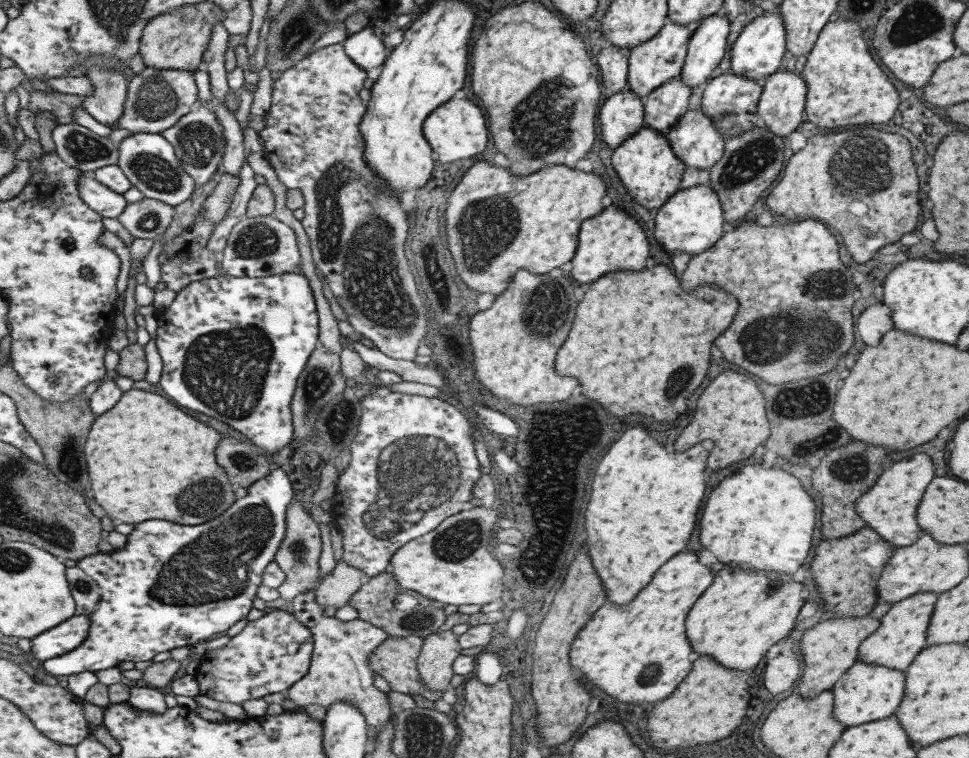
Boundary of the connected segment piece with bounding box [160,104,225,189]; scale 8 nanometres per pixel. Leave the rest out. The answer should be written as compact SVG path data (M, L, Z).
M194 105L192 110L177 119L173 126L161 131L160 135L173 147L174 155L179 161L180 167L185 174L193 179L195 189L213 177L222 159L225 143L222 128L213 111L207 105Z

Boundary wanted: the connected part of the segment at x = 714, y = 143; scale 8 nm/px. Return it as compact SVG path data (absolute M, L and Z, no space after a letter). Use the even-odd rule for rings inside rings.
M700 108L686 111L666 134L673 154L687 167L713 166L722 155L724 138Z

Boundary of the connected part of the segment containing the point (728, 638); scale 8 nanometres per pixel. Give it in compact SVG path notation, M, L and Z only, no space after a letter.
M724 566L713 575L712 583L697 597L684 620L685 636L692 652L707 654L730 670L750 671L770 646L785 638L794 627L796 616L804 605L805 586L794 582L791 574L780 571L741 570Z

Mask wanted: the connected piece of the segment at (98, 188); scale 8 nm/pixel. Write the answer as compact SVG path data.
M86 173L77 180L79 198L87 205L89 210L105 218L116 216L128 205L124 196L109 190L94 180L91 174Z

